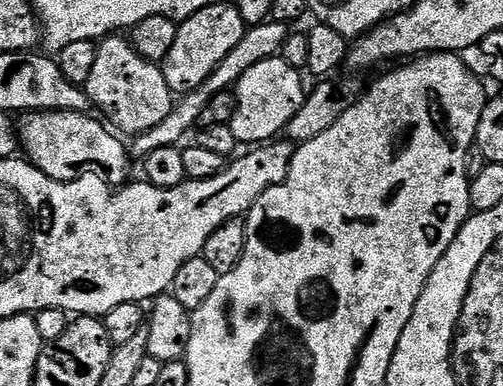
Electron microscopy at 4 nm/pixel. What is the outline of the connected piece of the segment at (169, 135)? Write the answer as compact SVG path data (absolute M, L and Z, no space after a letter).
M267 21L258 27L247 27L244 37L240 37L240 41L236 44L236 49L232 49L232 53L228 53L228 57L224 57L224 61L220 61L218 68L211 73L208 81L204 81L204 85L200 85L200 89L196 89L191 95L181 96L175 102L172 113L168 113L168 117L164 117L164 121L160 121L160 125L156 125L156 129L148 129L143 135L133 136L133 154L135 156L138 154L138 157L145 157L156 149L179 146L183 142L181 139L194 126L196 126L195 128L199 126L208 101L220 93L237 88L240 77L244 77L244 73L248 73L248 69L252 69L252 65L260 65L260 61L268 61L275 58L281 52L287 34L287 24L273 21Z

